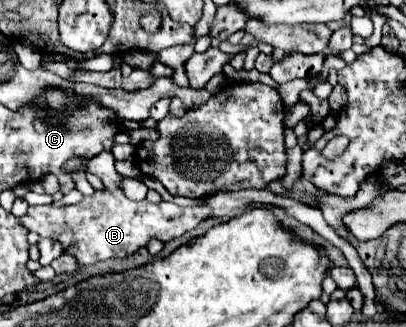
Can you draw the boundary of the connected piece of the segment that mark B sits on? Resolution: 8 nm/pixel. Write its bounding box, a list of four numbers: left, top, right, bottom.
[20,150,206,264]

